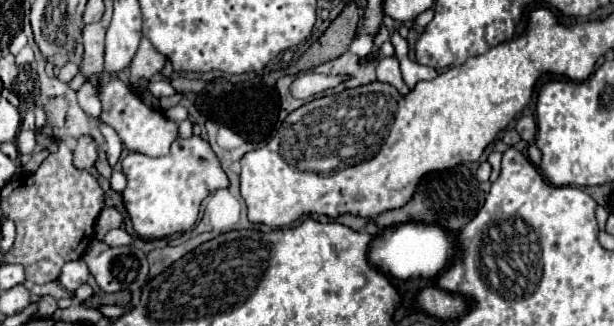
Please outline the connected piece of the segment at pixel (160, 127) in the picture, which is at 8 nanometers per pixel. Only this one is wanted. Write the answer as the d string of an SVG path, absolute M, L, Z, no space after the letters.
M117 75L103 81L103 85L99 89L99 99L101 99L99 121L117 131L125 149L129 149L133 153L143 153L143 155L149 155L149 157L167 155L169 145L179 135L175 121L167 119L161 111L153 111L151 107L147 107L141 101L141 97L131 89L131 85L123 83Z

